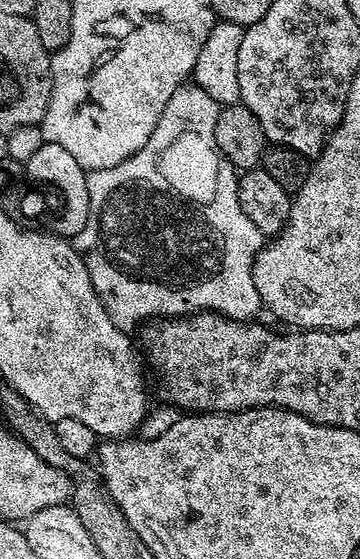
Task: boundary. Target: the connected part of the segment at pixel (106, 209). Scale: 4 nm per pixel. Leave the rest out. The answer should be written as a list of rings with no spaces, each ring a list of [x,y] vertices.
[[[188,82],[181,86],[166,102],[166,110],[162,110],[162,118],[158,118],[158,126],[154,134],[126,162],[118,162],[118,166],[103,168],[97,172],[88,172],[88,193],[90,194],[90,214],[86,218],[86,226],[74,237],[74,243],[84,258],[84,265],[90,270],[90,278],[94,282],[94,290],[98,298],[106,306],[110,318],[119,328],[132,330],[135,324],[140,324],[143,320],[148,320],[151,316],[155,318],[175,318],[190,314],[190,306],[194,304],[204,304],[207,308],[211,304],[254,304],[262,306],[258,286],[254,286],[254,274],[252,267],[256,261],[256,256],[262,247],[262,237],[258,226],[246,218],[242,206],[238,202],[238,172],[237,169],[226,166],[220,155],[216,139],[214,138],[214,126],[218,122],[218,114],[221,105],[216,100],[206,94],[195,82]]]

